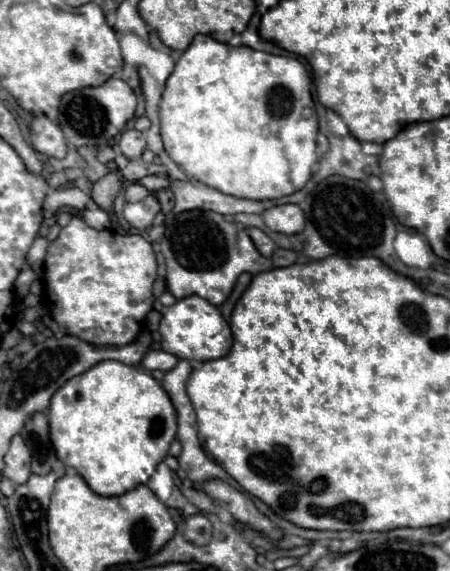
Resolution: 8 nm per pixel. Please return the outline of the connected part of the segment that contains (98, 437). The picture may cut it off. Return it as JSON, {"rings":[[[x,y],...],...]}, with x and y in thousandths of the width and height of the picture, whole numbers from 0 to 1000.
{"rings":[[[240,630],[240,634],[222,634],[213,641],[204,641],[196,651],[169,658],[169,662],[156,662],[120,694],[116,694],[116,704],[111,704],[111,718],[107,718],[107,729],[111,729],[111,771],[120,778],[120,788],[129,795],[129,802],[164,820],[187,841],[191,848],[222,869],[267,869],[293,855],[302,855],[307,848],[324,848],[333,841],[333,834],[342,830],[347,816],[369,802],[373,795],[373,785],[378,785],[378,774],[387,771],[391,764],[391,722],[387,722],[387,711],[373,697],[373,690],[360,683],[360,676],[320,648],[302,644],[302,641],[284,641],[284,637],[271,637],[271,634],[258,634],[258,630]]]}

